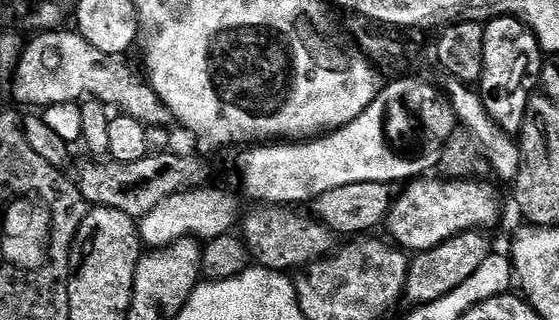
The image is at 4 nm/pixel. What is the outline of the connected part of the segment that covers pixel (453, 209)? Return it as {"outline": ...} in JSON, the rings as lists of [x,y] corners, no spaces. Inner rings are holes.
{"outline":[[[414,179],[404,186],[401,194],[389,206],[387,226],[402,250],[419,254],[439,247],[444,241],[474,231],[488,231],[501,217],[501,197],[485,179],[429,181]]]}

